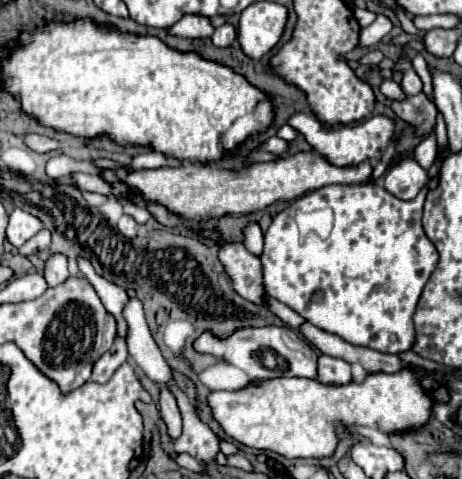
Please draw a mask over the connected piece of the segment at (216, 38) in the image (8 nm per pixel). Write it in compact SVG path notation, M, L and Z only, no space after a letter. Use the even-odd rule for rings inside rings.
M223 24L223 26L219 26L219 28L215 30L215 34L211 36L213 44L219 46L219 48L231 46L231 44L235 42L235 38L237 38L237 30L235 30L233 24Z

